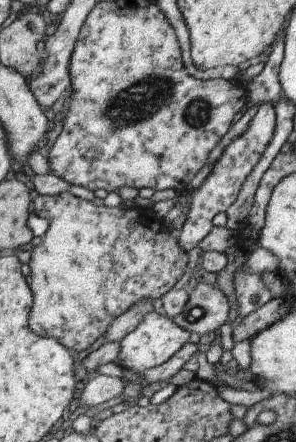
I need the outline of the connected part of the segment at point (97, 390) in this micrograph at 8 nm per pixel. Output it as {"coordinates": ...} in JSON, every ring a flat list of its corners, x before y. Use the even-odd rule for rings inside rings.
{"coordinates":[[97,374,87,379,79,395,80,405,76,408,76,413,117,397,117,395,120,395,123,386,124,381,120,377,116,378,105,374]]}

